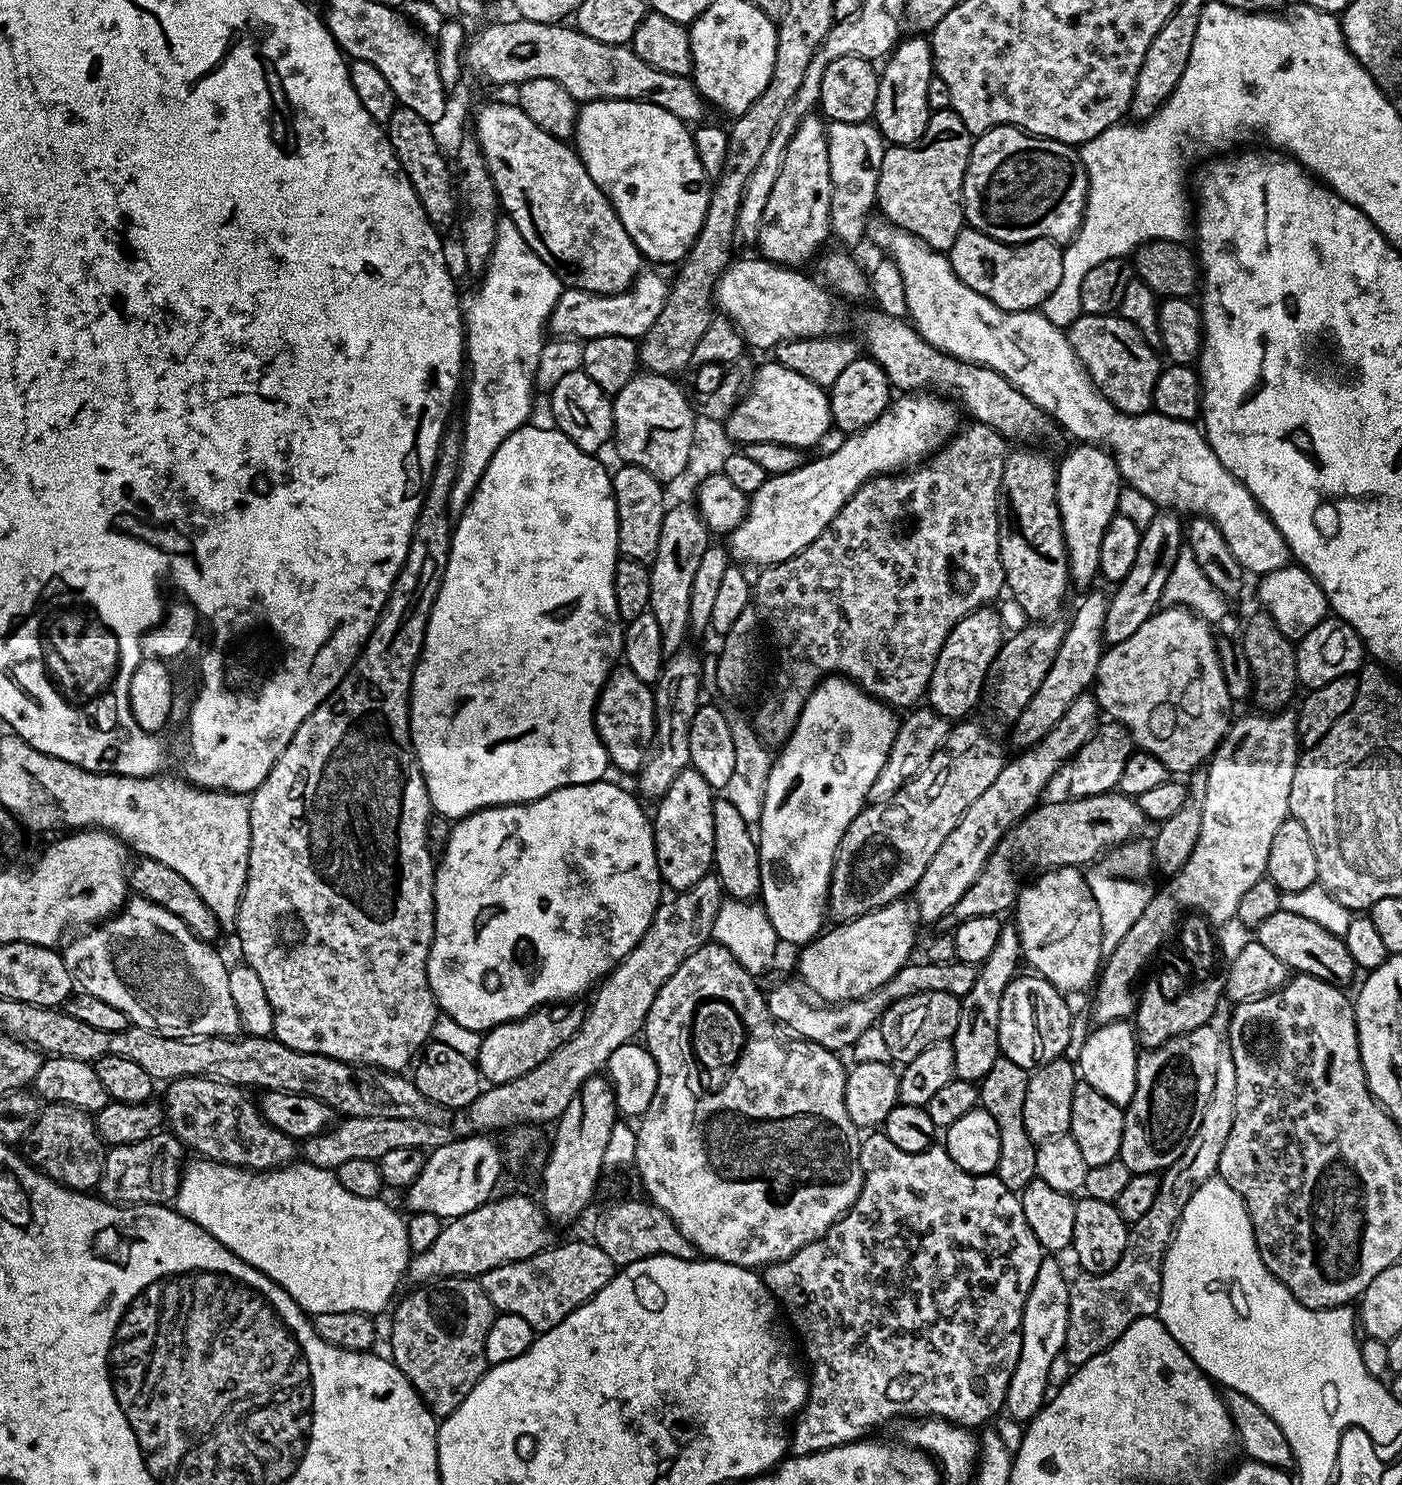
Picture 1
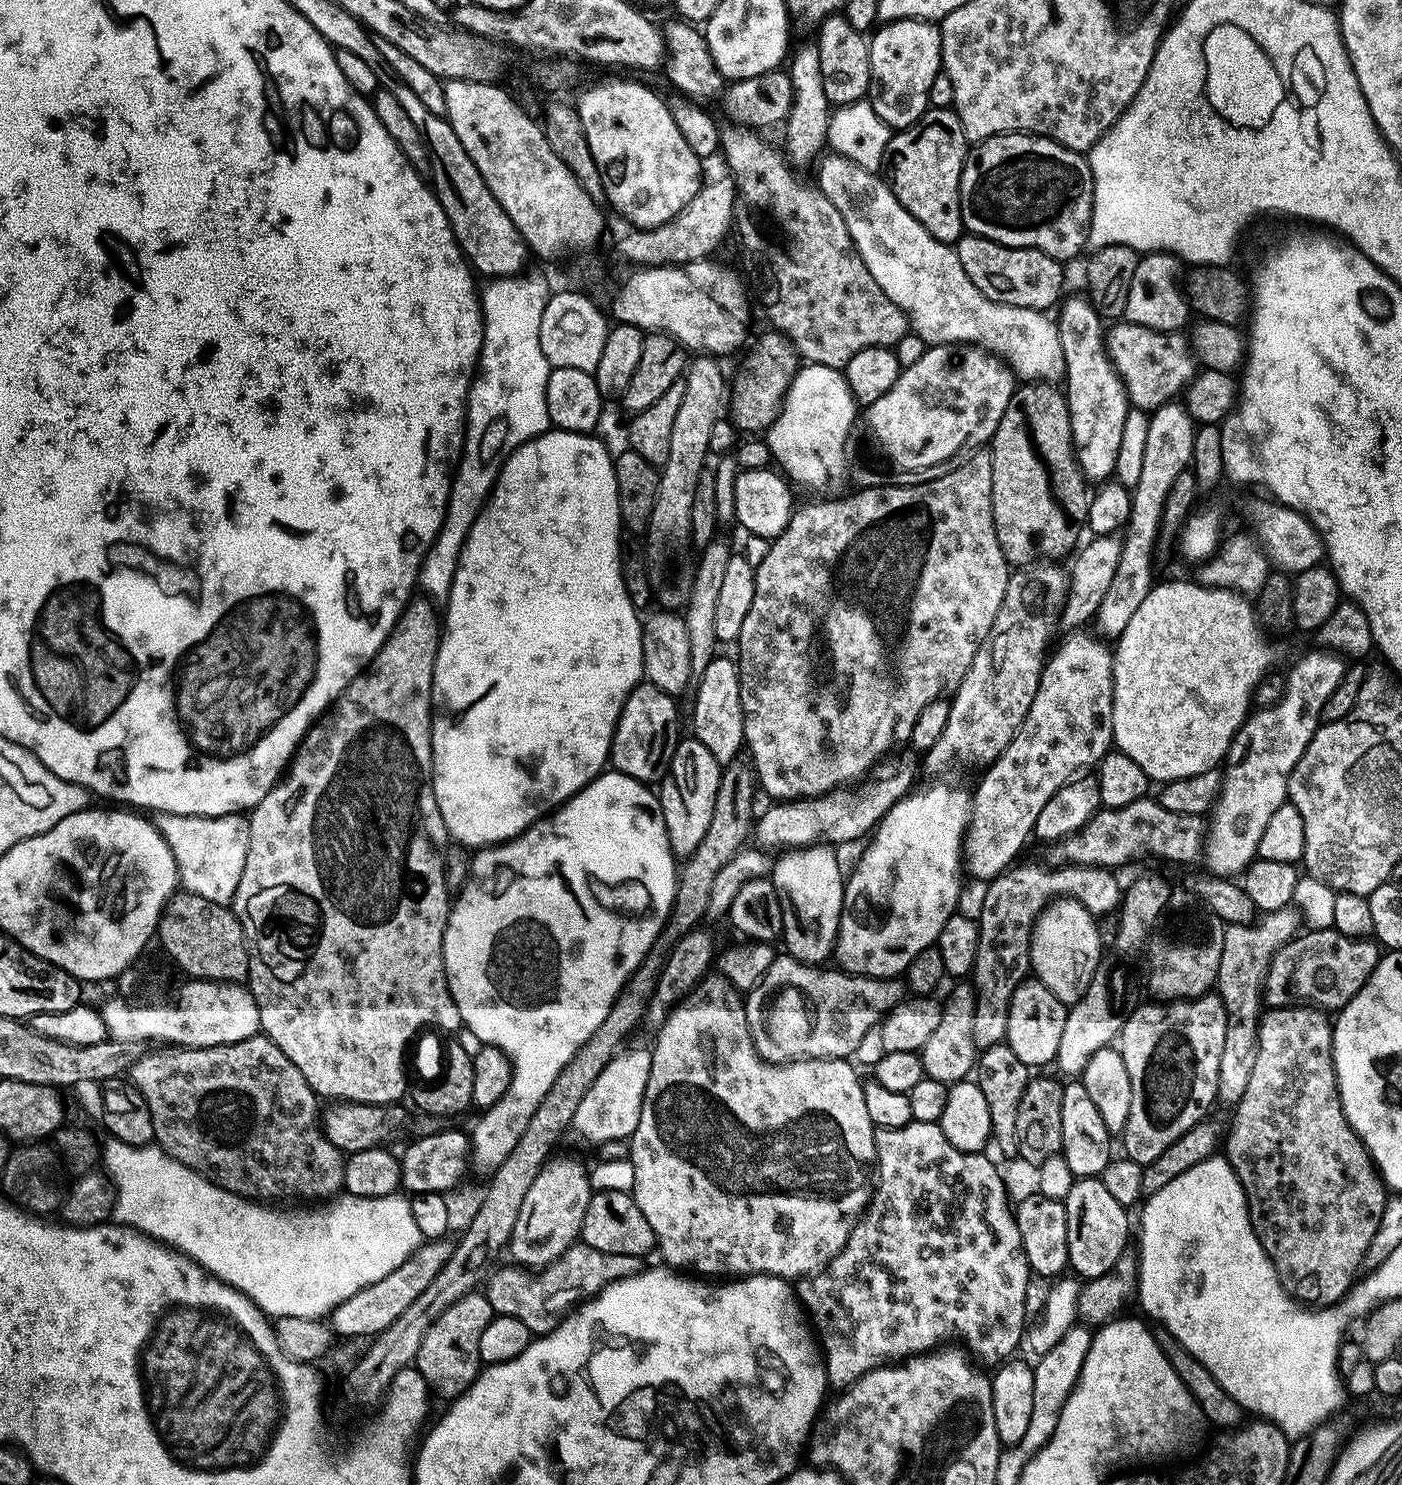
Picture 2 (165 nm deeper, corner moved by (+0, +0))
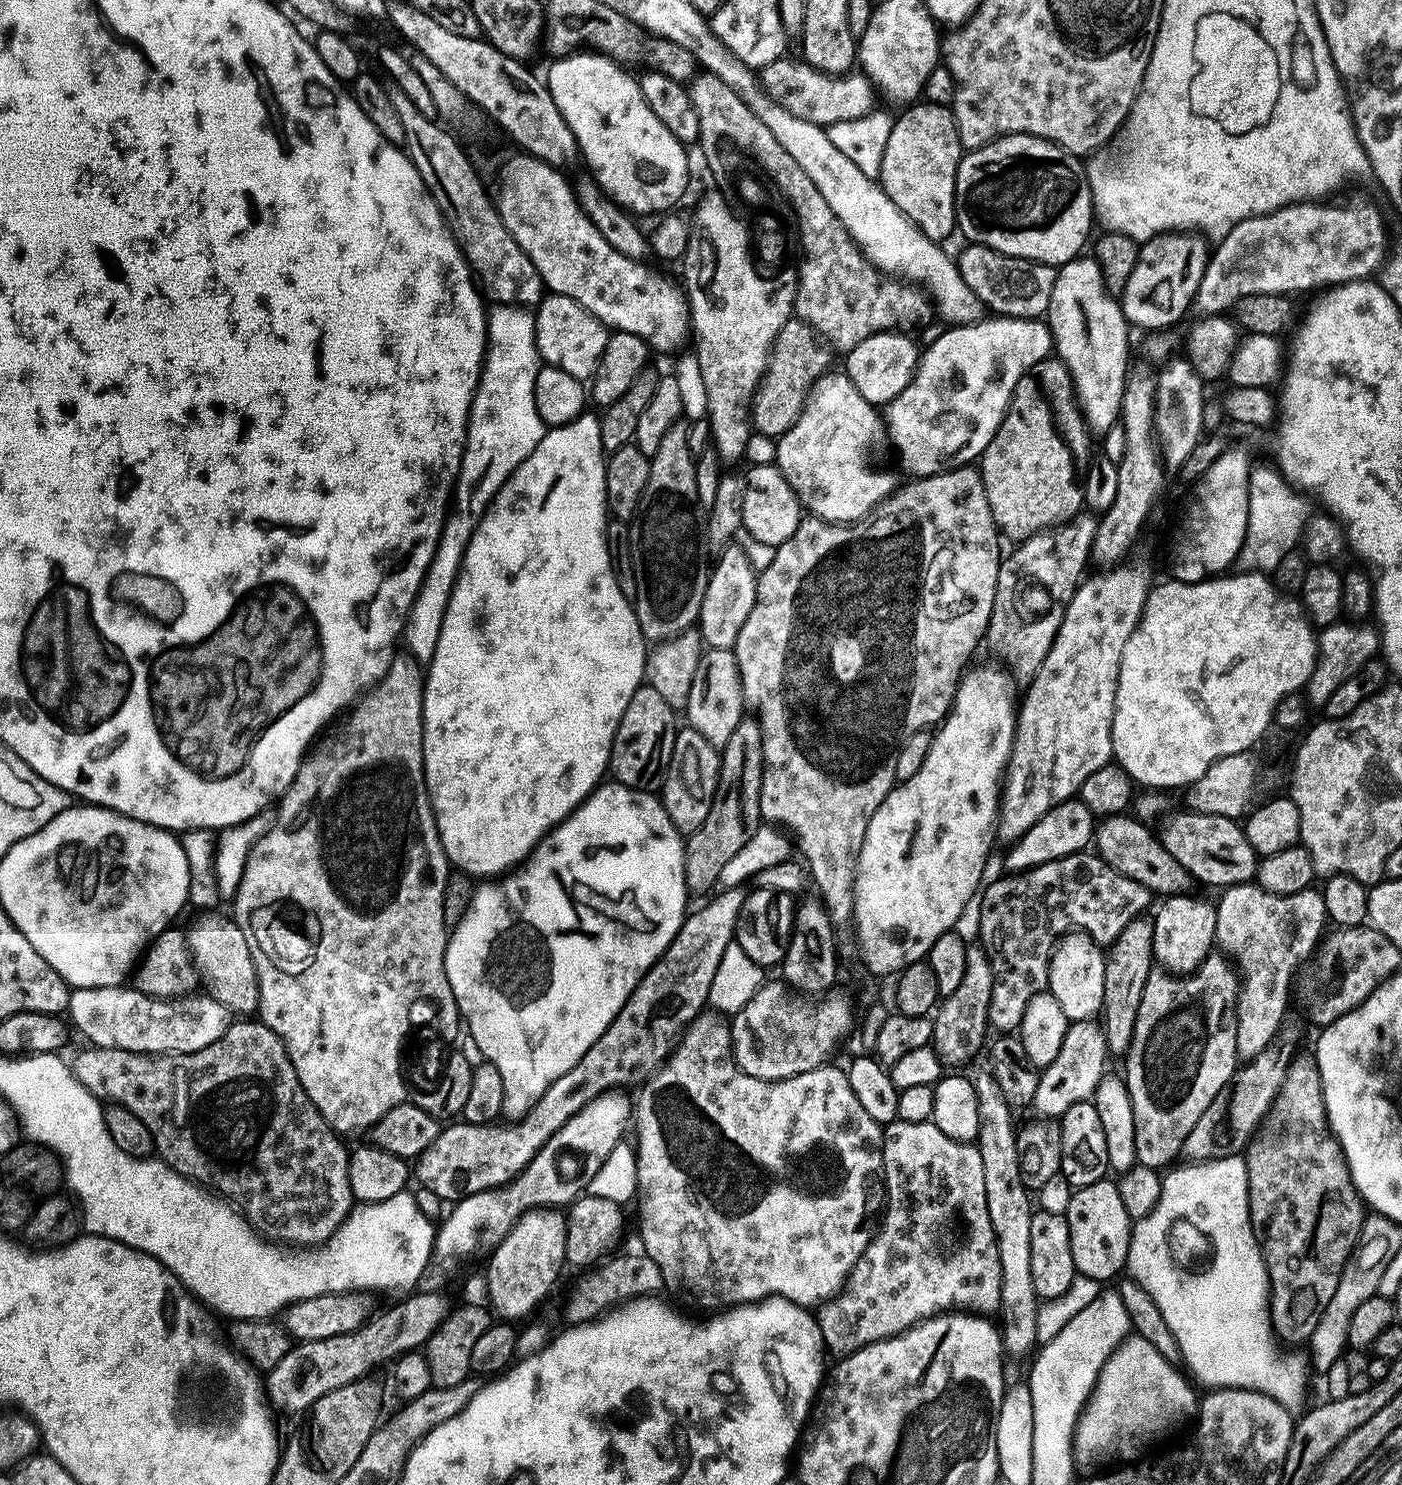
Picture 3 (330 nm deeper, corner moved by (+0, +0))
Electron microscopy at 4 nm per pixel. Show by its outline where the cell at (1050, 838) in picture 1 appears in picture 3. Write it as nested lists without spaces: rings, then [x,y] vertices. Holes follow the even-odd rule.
[[[1191,810],[1174,817],[1166,826],[1160,841],[1164,849],[1188,871],[1193,881],[1231,886],[1256,879],[1258,857],[1246,838],[1243,827],[1231,816],[1198,814]]]

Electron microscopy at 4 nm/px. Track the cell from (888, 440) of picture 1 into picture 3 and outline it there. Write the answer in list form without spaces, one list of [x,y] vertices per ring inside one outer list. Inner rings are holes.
[[[1002,315],[992,319],[996,320],[981,318],[975,324],[949,327],[949,332],[942,333],[928,352],[948,360],[964,356],[964,365],[959,368],[935,360],[928,352],[921,355],[916,374],[906,390],[886,405],[890,444],[892,440],[901,466],[913,472],[913,477],[936,476],[945,471],[949,467],[948,459],[963,448],[968,459],[965,461],[975,461],[994,438],[1020,379],[1040,360],[1049,359],[1054,337],[1043,319],[1017,320]]]

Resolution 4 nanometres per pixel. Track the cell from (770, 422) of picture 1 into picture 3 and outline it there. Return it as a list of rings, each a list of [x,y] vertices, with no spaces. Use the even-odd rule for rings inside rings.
[[[829,371],[812,387],[802,414],[796,419],[794,426],[790,426],[790,430],[786,430],[786,434],[779,437],[775,465],[786,478],[786,482],[790,482],[790,486],[796,491],[801,505],[811,515],[830,524],[847,526],[865,519],[881,500],[892,495],[897,484],[890,473],[872,468],[872,447],[883,440],[885,443],[886,440],[885,417],[881,413],[879,416],[874,405],[866,402],[862,394],[858,394],[854,382],[850,382],[850,378],[843,371],[836,371]]]

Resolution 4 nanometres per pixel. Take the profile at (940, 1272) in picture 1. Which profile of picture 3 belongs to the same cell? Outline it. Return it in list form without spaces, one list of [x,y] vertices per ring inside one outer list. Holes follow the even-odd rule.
[[[896,1120],[883,1129],[884,1170],[882,1184],[886,1189],[886,1207],[883,1209],[884,1225],[873,1235],[864,1253],[852,1268],[843,1288],[819,1309],[818,1323],[824,1339],[825,1349],[833,1357],[843,1358],[862,1346],[876,1340],[913,1328],[929,1316],[939,1316],[953,1306],[967,1306],[984,1314],[996,1312],[1000,1307],[1000,1259],[996,1246],[996,1235],[992,1230],[990,1214],[986,1206],[986,1186],[982,1170],[982,1154],[972,1142],[950,1139],[931,1122],[915,1124]],[[967,1200],[972,1200],[972,1233],[961,1252],[956,1252],[945,1264],[927,1264],[936,1240],[935,1228],[944,1224]]]

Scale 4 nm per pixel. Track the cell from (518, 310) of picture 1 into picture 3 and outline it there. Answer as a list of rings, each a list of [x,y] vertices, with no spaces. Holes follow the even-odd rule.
[[[501,304],[493,307],[487,313],[488,322],[488,346],[484,371],[480,373],[480,385],[476,387],[476,396],[472,400],[472,411],[468,414],[468,440],[464,443],[464,457],[460,463],[460,476],[456,479],[454,499],[450,504],[450,511],[444,522],[444,529],[440,535],[440,541],[436,547],[434,558],[428,567],[428,573],[424,576],[424,584],[416,600],[412,604],[412,610],[408,613],[408,619],[404,621],[402,644],[405,644],[407,655],[413,660],[420,656],[434,658],[434,650],[438,646],[438,638],[442,634],[442,618],[446,614],[446,606],[450,602],[450,594],[456,585],[456,576],[460,572],[460,566],[464,563],[466,546],[478,526],[478,522],[484,517],[484,512],[490,506],[492,499],[498,494],[498,490],[526,462],[526,458],[542,442],[546,431],[546,425],[538,414],[534,402],[534,382],[538,378],[542,367],[540,352],[536,349],[536,318],[527,307]]]

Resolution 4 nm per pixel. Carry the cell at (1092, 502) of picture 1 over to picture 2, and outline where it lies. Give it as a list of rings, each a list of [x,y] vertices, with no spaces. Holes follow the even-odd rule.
[[[1072,296],[1068,301],[1065,299],[1059,305],[1061,308],[1056,330],[1060,335],[1064,359],[1062,384],[1066,389],[1076,463],[1085,481],[1104,482],[1115,473],[1112,471],[1120,456],[1120,443],[1124,440],[1124,419],[1130,413],[1130,405],[1124,381],[1108,359],[1106,328],[1100,325],[1103,324],[1102,317],[1092,309],[1091,300],[1080,296]]]

